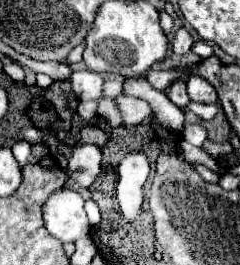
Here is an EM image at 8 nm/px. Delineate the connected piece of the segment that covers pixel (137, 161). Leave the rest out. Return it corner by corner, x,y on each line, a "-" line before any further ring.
127,154
117,168
117,199
120,210
129,222
135,222
143,212
143,184
149,178
149,162
145,154

